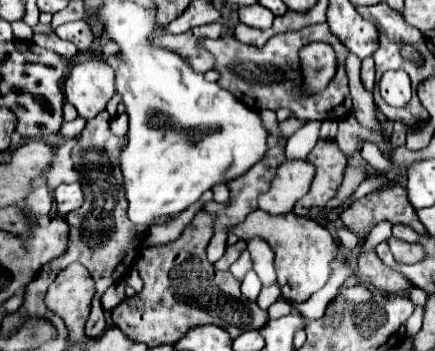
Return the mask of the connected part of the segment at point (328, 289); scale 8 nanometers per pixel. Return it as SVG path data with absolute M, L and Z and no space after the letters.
M348 266L348 270L346 270L346 268L336 270L336 272L334 272L334 278L330 278L328 284L326 284L322 290L318 290L318 294L312 296L310 300L306 300L306 302L302 302L302 304L294 304L294 302L290 302L290 300L286 300L286 302L288 302L294 310L298 310L300 316L306 316L308 320L320 318L320 316L324 314L328 302L338 294L340 284L342 284L350 274L352 274L352 266Z

